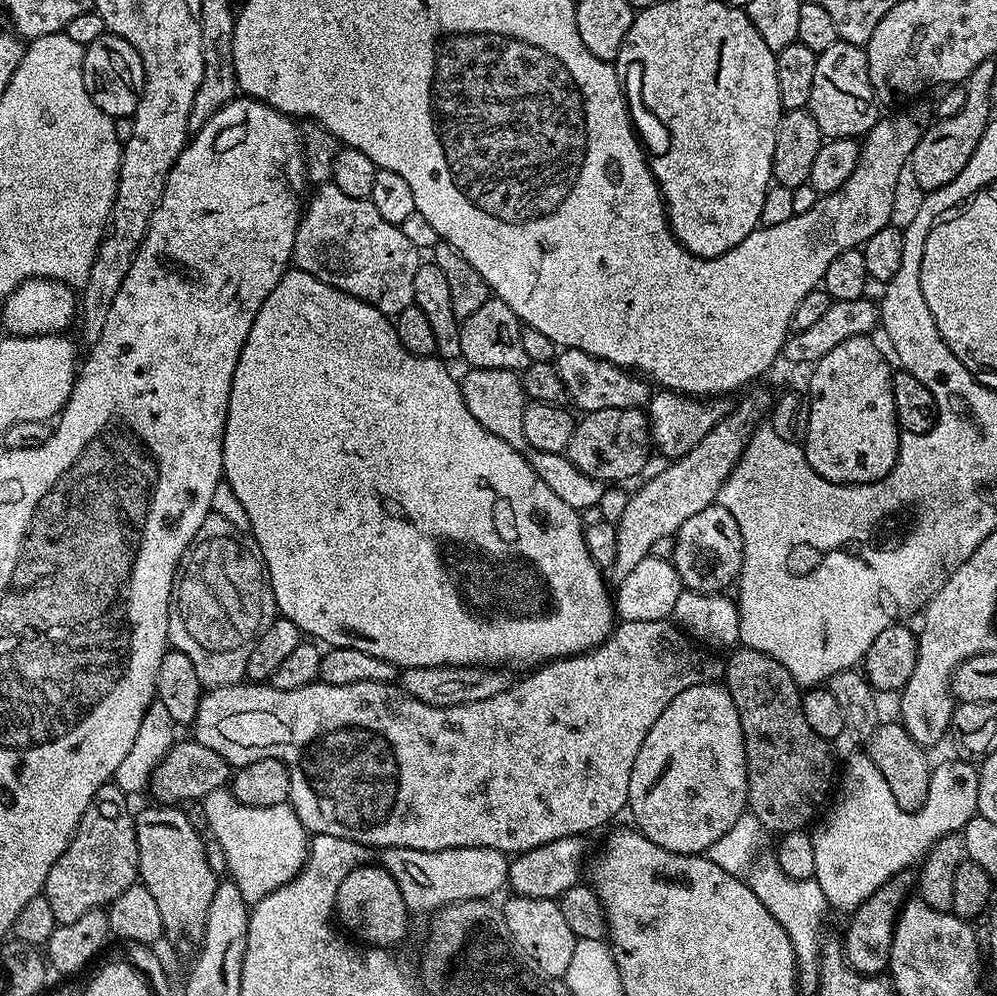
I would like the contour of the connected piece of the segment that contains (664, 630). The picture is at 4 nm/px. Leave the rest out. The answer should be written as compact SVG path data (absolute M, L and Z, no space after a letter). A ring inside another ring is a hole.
M620 620L614 631L589 652L578 656L569 656L558 660L547 661L533 676L524 681L513 683L502 694L494 694L494 698L486 698L469 704L458 706L430 706L418 698L408 696L395 683L379 684L378 682L354 682L350 686L330 686L313 682L298 690L278 690L268 682L241 682L213 688L205 691L200 697L198 714L194 725L194 739L202 746L214 750L223 760L232 752L232 766L236 766L236 744L240 744L240 756L248 756L248 764L252 756L266 758L270 754L268 742L274 744L282 734L280 751L284 754L300 752L300 744L307 740L324 740L324 792L320 792L320 812L324 812L324 820L332 824L332 832L340 832L338 838L350 838L350 842L358 842L373 850L382 848L409 848L410 850L450 850L451 848L493 848L505 854L529 852L546 842L554 842L567 836L584 836L603 824L608 824L621 811L628 807L630 794L630 770L634 770L634 758L638 758L638 750L642 750L642 738L658 722L658 714L682 694L682 690L690 690L690 686L711 684L719 681L724 674L725 661L719 660L707 647L694 646L693 641L675 623L668 620L658 622L630 622ZM384 812L392 812L392 820L388 820L388 828L380 828L380 820L384 820Z

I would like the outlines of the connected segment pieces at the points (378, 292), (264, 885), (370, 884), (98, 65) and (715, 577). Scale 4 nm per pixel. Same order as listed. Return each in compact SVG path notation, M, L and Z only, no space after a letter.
M330 182L319 185L315 191L300 218L294 238L292 264L306 274L314 274L314 278L326 282L331 288L373 304L382 315L395 318L414 302L414 274L418 274L422 263L421 249L408 241L400 225L386 222L386 218L374 210L371 199L350 198L350 194L342 194L342 190Z
M222 787L204 797L203 804L206 821L209 822L208 832L211 839L217 840L222 850L226 850L227 875L238 886L244 901L255 902L266 898L274 890L290 882L304 867L304 859L308 857L310 836L289 803L278 806L246 806L233 798L227 787Z
M379 863L361 864L346 878L342 878L342 886L336 891L335 915L357 936L357 941L381 950L392 950L395 944L404 940L408 932L410 913L402 898L402 890L398 890L398 882L390 873L381 868Z
M105 34L90 42L84 50L82 74L86 82L86 94L90 94L98 110L113 118L135 116L140 92L144 88L144 67L138 50L134 50L126 38Z
M717 502L698 510L691 518L686 518L675 534L676 545L671 562L678 570L681 585L690 592L715 592L717 594L733 587L744 564L742 550L742 530L734 522L734 514Z

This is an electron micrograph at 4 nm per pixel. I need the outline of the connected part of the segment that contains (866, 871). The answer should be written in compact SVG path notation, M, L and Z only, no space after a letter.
M863 751L856 752L848 761L844 764L844 777L839 777L838 786L840 782L840 793L836 796L836 801L832 804L832 809L828 813L823 813L821 822L817 828L814 828L812 832L812 841L814 842L814 870L816 875L814 877L816 885L822 889L822 891L829 894L834 894L840 899L840 904L845 910L851 910L857 908L862 902L866 902L866 898L870 898L870 894L874 894L879 888L882 887L887 880L899 877L900 871L903 868L908 868L912 863L915 865L918 861L921 861L928 855L928 851L931 850L932 844L938 842L938 838L942 838L946 834L951 832L960 832L966 826L966 822L970 822L972 816L977 815L978 808L978 788L979 788L979 771L975 763L969 762L967 759L959 758L960 760L948 760L941 766L940 772L938 768L938 775L934 774L930 778L930 790L926 794L926 802L916 812L907 812L902 810L902 806L898 806L898 802L894 802L894 794L890 794L890 786L886 786L886 778L882 778L882 770L878 770L878 766L874 766L874 762Z

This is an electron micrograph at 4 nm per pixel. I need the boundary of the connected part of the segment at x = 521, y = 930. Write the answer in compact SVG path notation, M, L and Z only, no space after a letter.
M515 894L509 897L509 900L502 904L502 911L517 949L543 975L562 978L570 966L570 957L574 954L577 938L570 930L570 922L566 922L566 914L562 914L559 903L552 898L530 898Z

